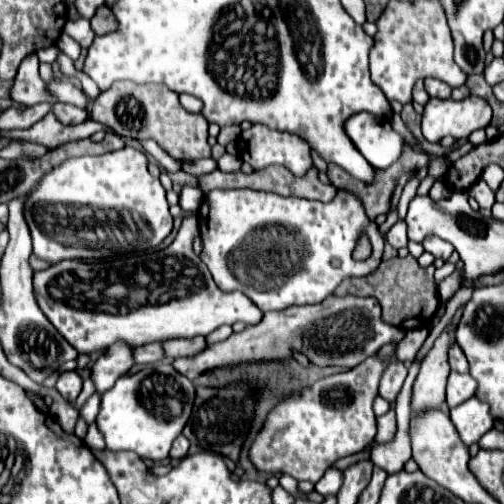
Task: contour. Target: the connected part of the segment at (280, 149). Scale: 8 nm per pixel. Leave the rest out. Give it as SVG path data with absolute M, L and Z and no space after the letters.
M253 124L249 130L241 132L239 158L253 166L253 170L263 170L271 164L283 164L295 176L301 176L311 168L311 146L301 136L291 132L279 132L265 124Z

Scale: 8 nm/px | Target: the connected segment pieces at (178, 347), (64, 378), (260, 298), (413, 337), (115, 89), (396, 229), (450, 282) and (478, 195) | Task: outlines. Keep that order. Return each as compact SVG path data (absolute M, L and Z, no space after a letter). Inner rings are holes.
M195 336L191 340L185 338L173 338L173 340L165 340L165 356L167 358L179 358L179 356L195 356L199 352L203 352L207 348L207 340L205 336Z
M63 372L63 374L59 376L55 388L59 390L59 394L61 394L65 400L75 402L75 398L77 398L79 392L81 392L81 384L83 384L83 380L81 380L81 376L79 376L77 372Z
M251 188L213 190L205 196L199 208L199 232L203 242L199 258L209 268L215 284L221 290L243 292L263 312L283 310L293 304L323 302L329 294L335 292L335 288L343 282L343 278L371 274L379 266L385 246L385 236L379 232L379 226L367 218L363 202L359 200L359 196L355 196L349 190L339 190L331 202L305 200L297 196L279 196L275 192L263 192ZM361 232L367 232L373 246L373 254L363 262L353 260L351 256ZM263 252L271 252L271 266L263 264L257 266L257 256Z
M419 328L419 330L409 330L405 334L405 338L397 344L397 356L399 360L405 360L405 358L415 358L415 354L419 352L419 348L423 346L425 338L427 338L429 330L427 328Z
M117 80L117 82L113 82L113 86L109 90L101 92L97 96L97 100L93 104L91 120L113 128L123 138L155 140L171 158L175 158L179 162L195 162L195 160L211 156L211 146L207 142L207 126L209 126L207 120L203 120L201 114L187 112L179 104L179 96L173 90L169 90L165 84L137 84L131 80Z
M399 220L395 226L391 226L391 230L385 234L387 236L387 242L399 250L399 248L405 248L407 246L407 226L403 220Z
M457 270L457 272L453 272L449 278L445 278L443 282L441 282L441 286L439 286L439 296L441 296L441 300L447 300L447 298L451 298L457 290L459 290L459 282L461 282L461 276L459 276L461 272Z
M477 180L471 188L469 188L469 196L473 196L481 208L491 208L495 198L493 198L493 192L491 188L483 182L483 180Z

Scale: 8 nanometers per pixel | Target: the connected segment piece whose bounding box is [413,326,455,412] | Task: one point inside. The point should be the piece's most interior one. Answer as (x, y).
(429, 391)

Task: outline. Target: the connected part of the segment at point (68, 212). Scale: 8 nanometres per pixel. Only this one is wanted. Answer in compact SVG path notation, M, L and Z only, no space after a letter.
M131 146L101 156L63 162L59 168L43 176L29 192L25 218L33 236L33 254L51 264L67 258L109 258L121 252L155 248L171 234L173 228L173 218L165 200L165 188L161 186L159 178L153 178L149 174L145 152Z

